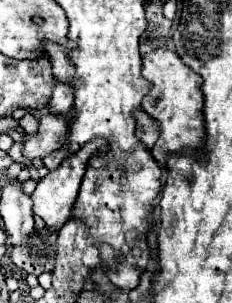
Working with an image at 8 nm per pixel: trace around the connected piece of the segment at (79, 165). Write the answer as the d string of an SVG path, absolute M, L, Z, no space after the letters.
M94 139L94 141L90 141L88 145L84 145L84 147L80 149L80 153L68 155L68 157L62 161L62 165L60 165L58 169L50 171L44 179L40 179L40 183L36 185L36 189L34 189L34 193L32 193L30 197L32 197L32 203L34 203L34 213L44 219L44 223L46 223L48 229L60 231L62 225L64 225L66 221L70 221L70 217L72 217L72 207L74 207L76 197L78 197L80 181L82 181L82 175L84 175L84 171L86 171L88 159L90 159L90 155L92 155L96 149L104 149L104 147L106 147L106 145L104 145L102 139L100 139L100 141Z

